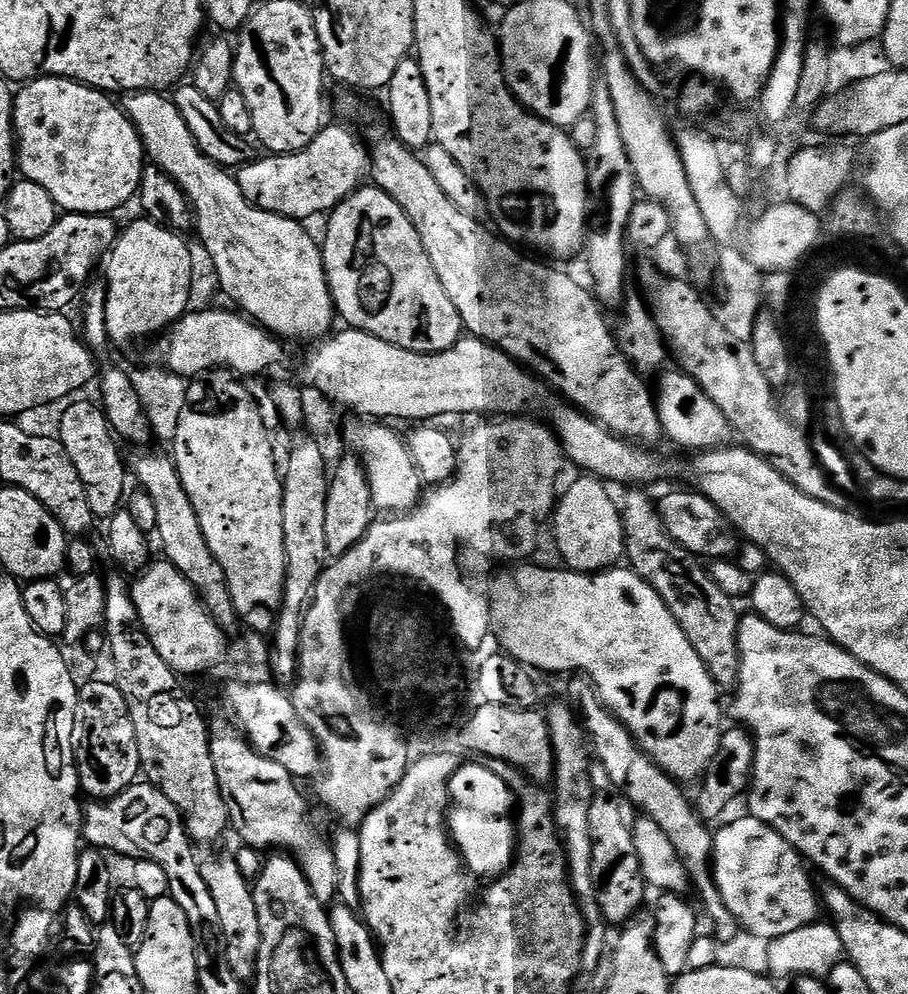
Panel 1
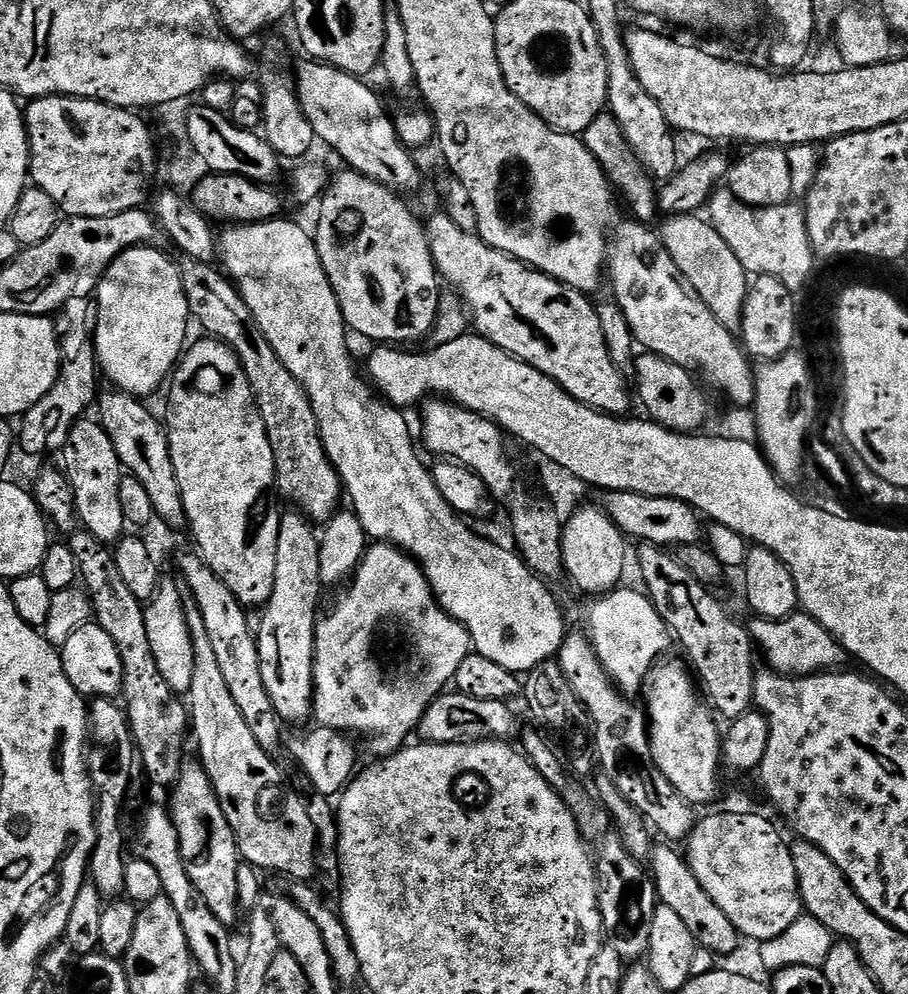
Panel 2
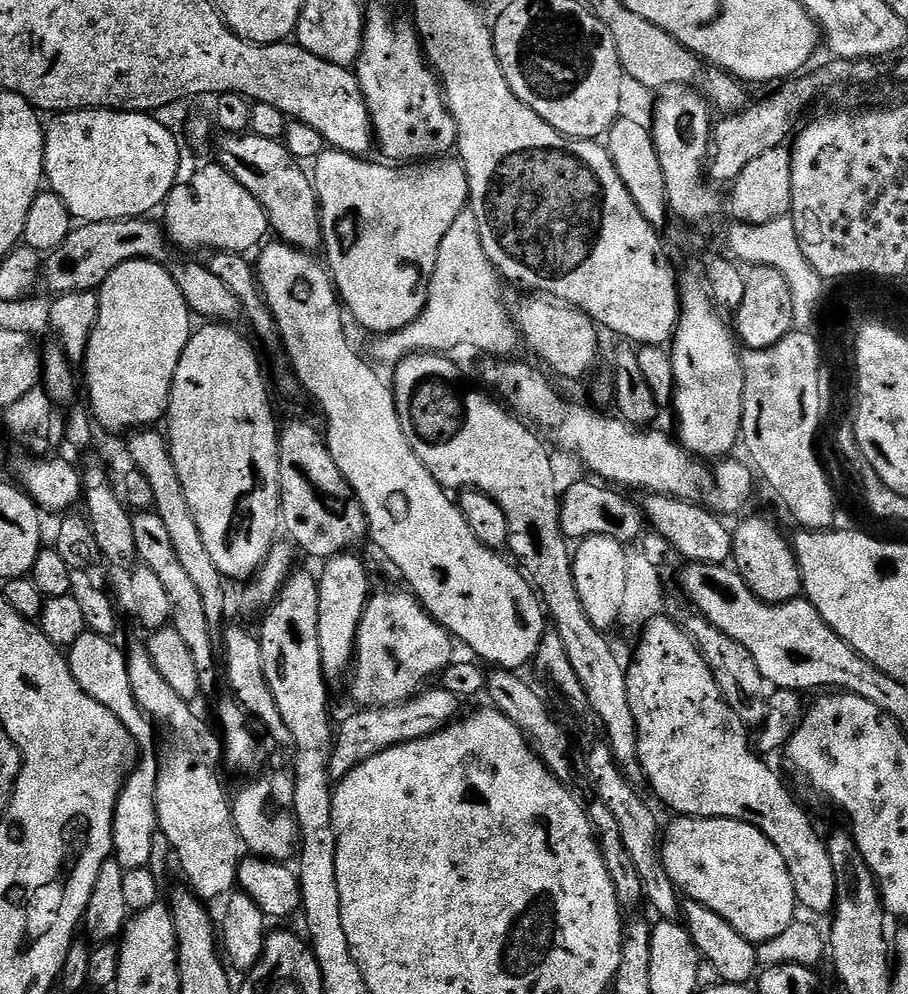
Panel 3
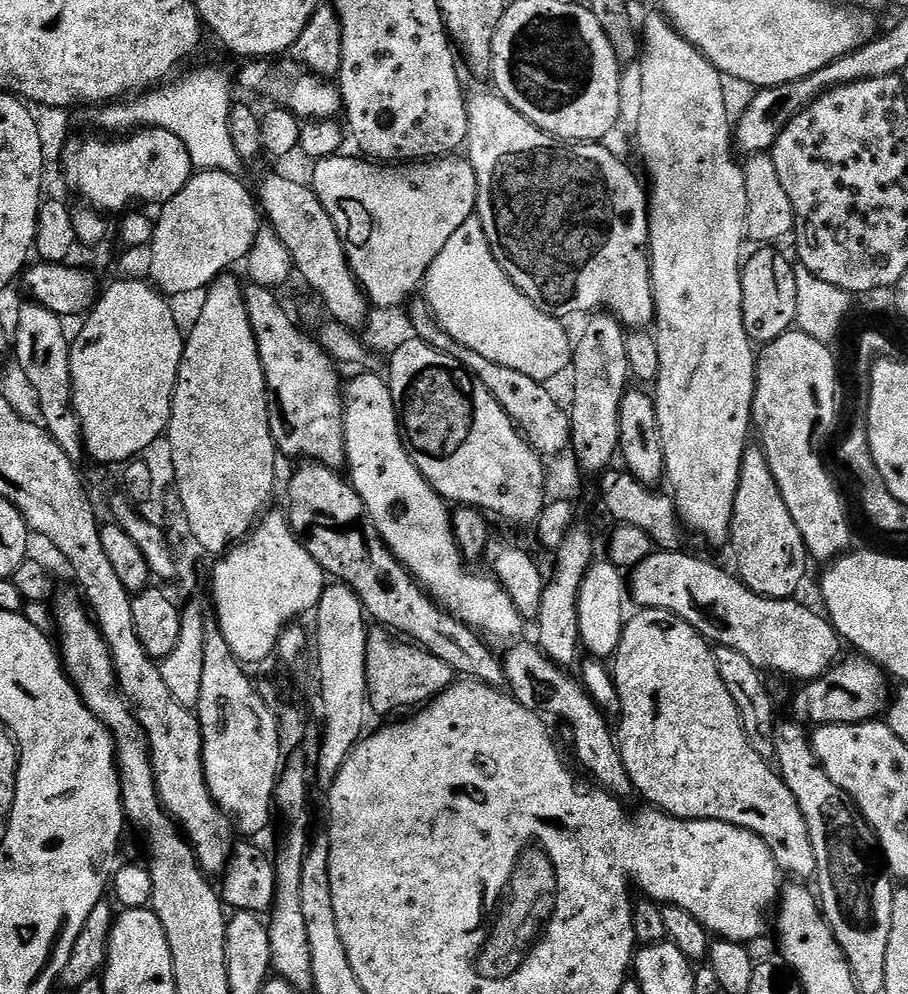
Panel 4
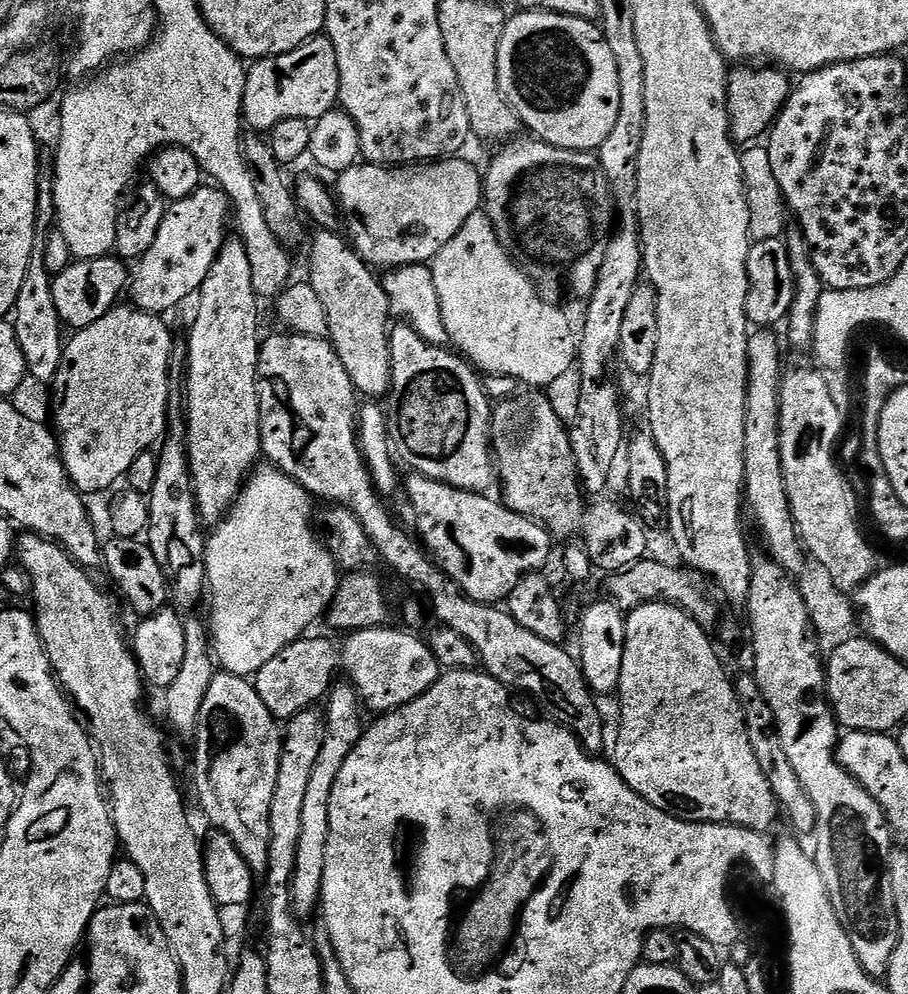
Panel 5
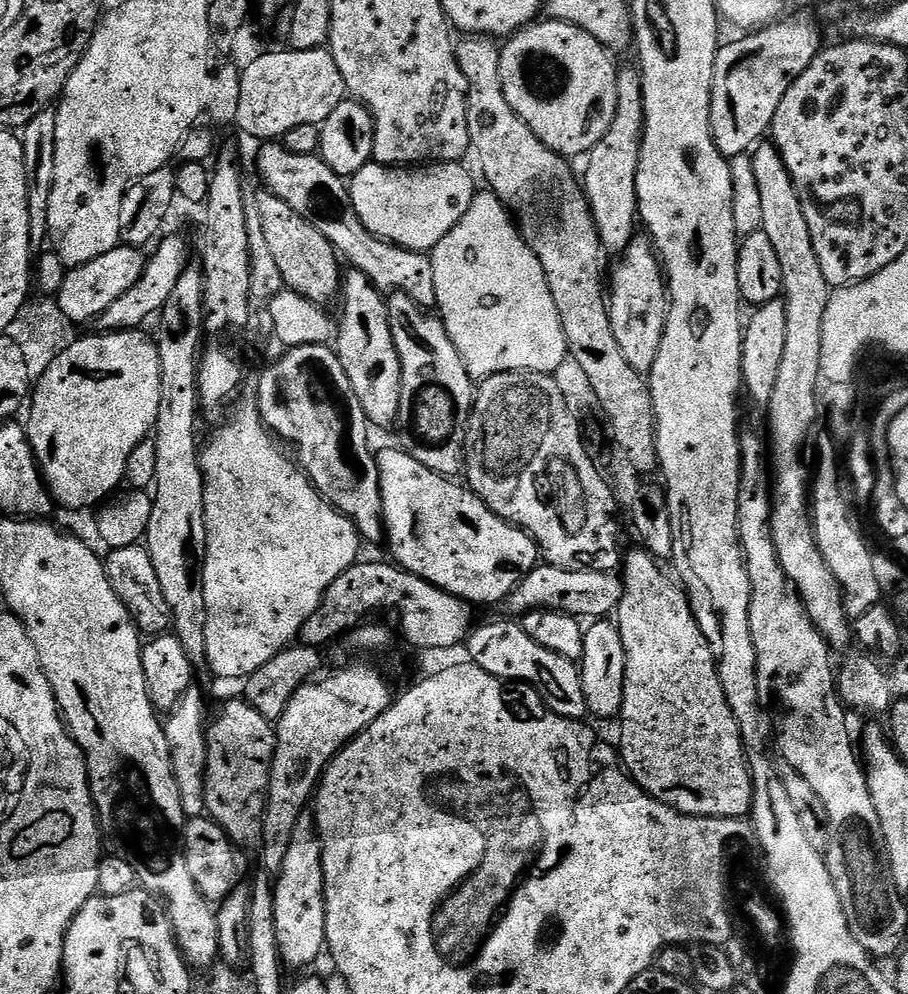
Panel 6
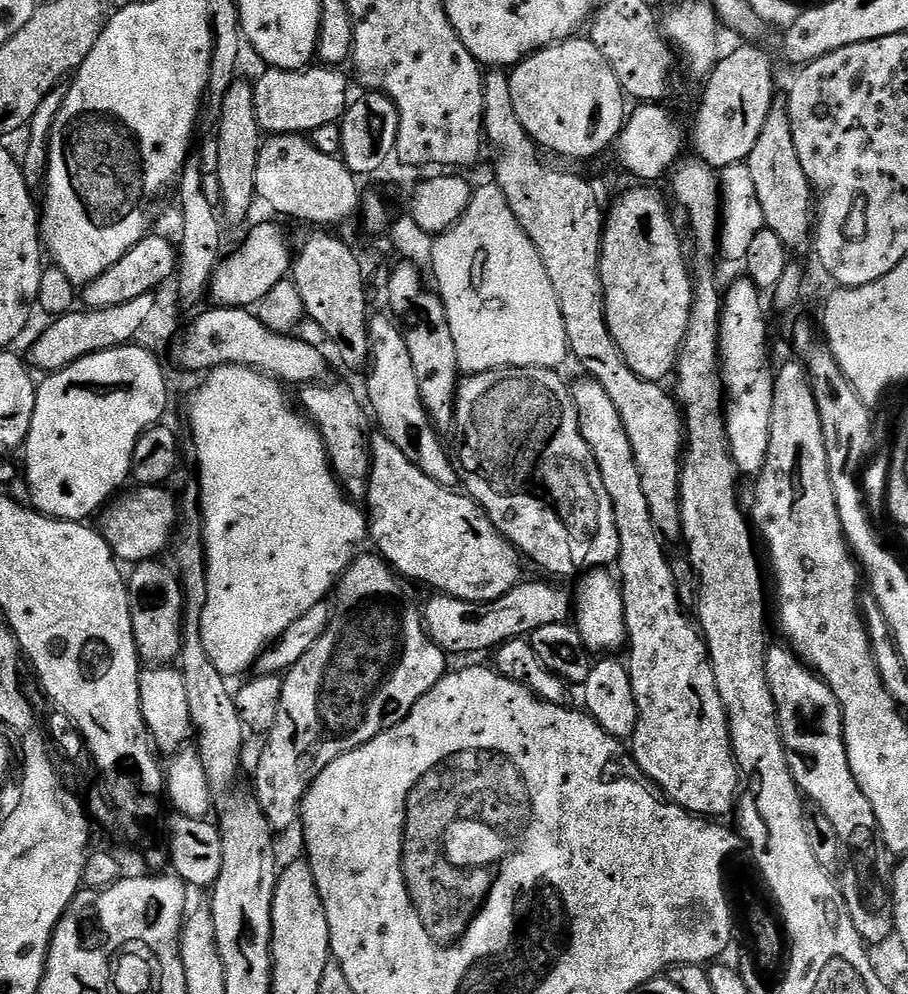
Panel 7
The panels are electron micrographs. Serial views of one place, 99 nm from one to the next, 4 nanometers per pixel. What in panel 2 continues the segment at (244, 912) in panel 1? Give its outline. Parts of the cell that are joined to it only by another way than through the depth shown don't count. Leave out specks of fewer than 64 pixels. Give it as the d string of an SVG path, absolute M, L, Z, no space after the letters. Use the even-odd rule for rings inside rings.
M199 762L181 764L180 777L171 792L170 811L178 830L180 853L186 866L186 874L190 874L190 882L194 882L198 894L202 894L206 901L206 906L210 906L214 918L218 918L218 922L223 924L235 925L235 920L242 915L238 902L238 866L242 861L234 830L230 830L226 814L222 814L222 806L214 794L206 770Z

